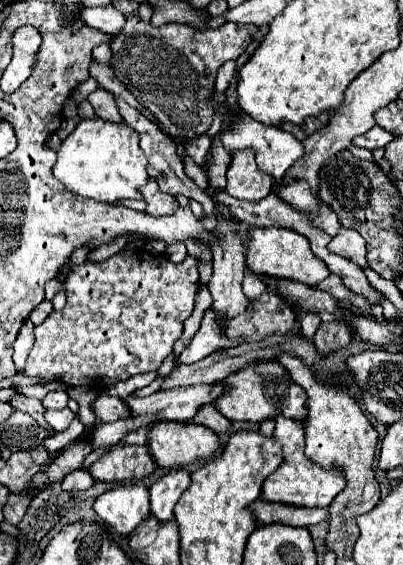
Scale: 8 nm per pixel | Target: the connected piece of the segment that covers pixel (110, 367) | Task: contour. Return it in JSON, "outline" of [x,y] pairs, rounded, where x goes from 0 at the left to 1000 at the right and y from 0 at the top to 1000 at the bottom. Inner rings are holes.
{"outline":[[[300,441],[300,448],[285,448],[280,455],[261,458],[256,465],[231,465],[231,462],[211,462],[206,469],[181,473],[181,480],[171,483],[166,497],[161,497],[161,512],[166,512],[166,536],[161,543],[146,550],[132,550],[102,575],[87,579],[87,611],[72,621],[67,632],[67,664],[72,667],[102,667],[107,674],[151,674],[166,685],[186,685],[186,681],[206,681],[206,685],[226,685],[226,688],[256,688],[261,681],[280,678],[280,674],[315,674],[320,667],[340,664],[340,660],[365,660],[365,657],[390,657],[404,642],[404,635],[414,628],[424,628],[434,604],[449,596],[454,589],[454,568],[479,554],[479,526],[489,519],[494,508],[494,480],[489,480],[489,458],[484,455],[464,455],[449,465],[424,465],[414,455],[404,451],[380,451],[365,444],[320,444],[320,441]]]}

